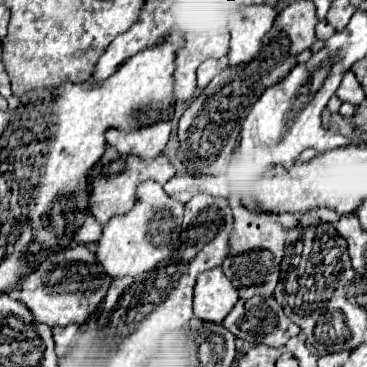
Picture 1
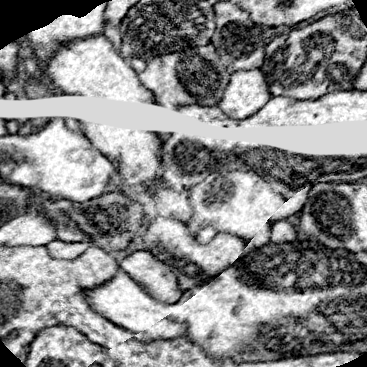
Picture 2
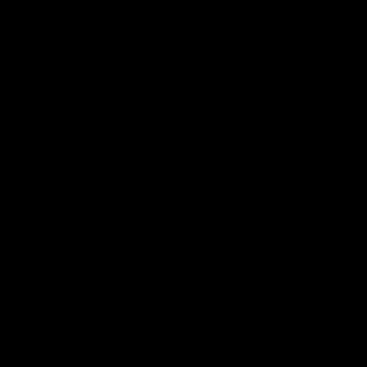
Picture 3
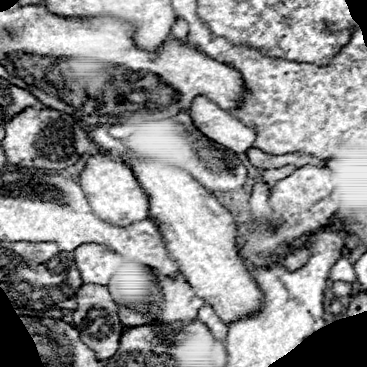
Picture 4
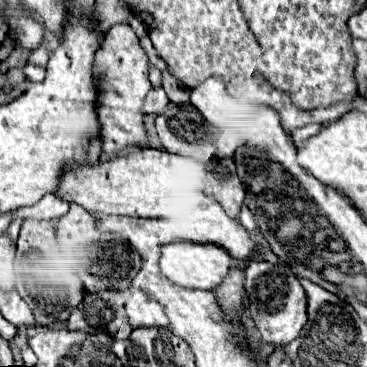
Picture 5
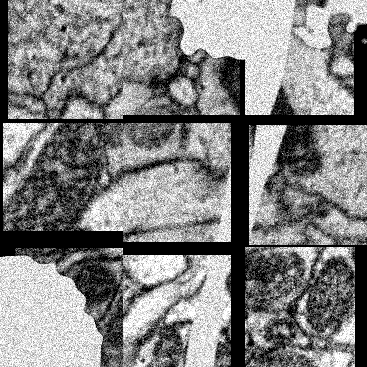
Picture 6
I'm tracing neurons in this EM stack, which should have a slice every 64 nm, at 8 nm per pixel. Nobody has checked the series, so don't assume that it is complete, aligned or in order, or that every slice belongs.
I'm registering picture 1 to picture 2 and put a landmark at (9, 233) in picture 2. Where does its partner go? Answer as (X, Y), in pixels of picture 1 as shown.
(255, 37)

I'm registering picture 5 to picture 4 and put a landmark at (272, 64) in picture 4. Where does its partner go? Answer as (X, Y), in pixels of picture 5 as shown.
(255, 40)

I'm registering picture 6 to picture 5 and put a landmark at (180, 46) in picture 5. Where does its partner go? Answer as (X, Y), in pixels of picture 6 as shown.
(168, 45)

